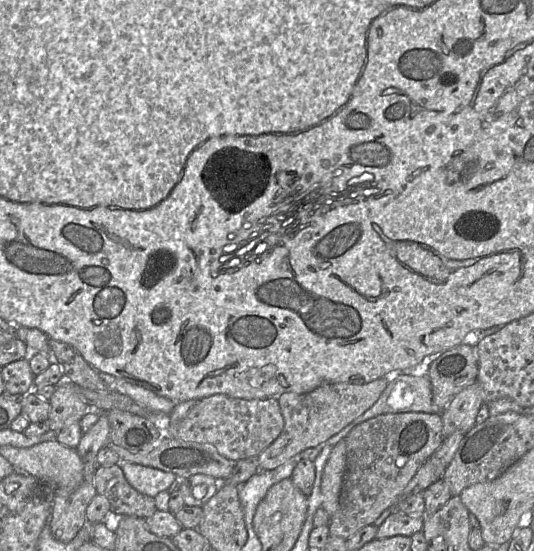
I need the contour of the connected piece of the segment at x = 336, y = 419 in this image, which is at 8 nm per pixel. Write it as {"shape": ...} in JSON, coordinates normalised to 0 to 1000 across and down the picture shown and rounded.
{"shape":[[[727,686],[687,697],[609,695],[577,713],[536,711],[521,719],[517,726],[532,759],[532,777],[519,797],[481,828],[485,855],[513,853],[566,819],[609,804],[700,735],[723,706]]]}

